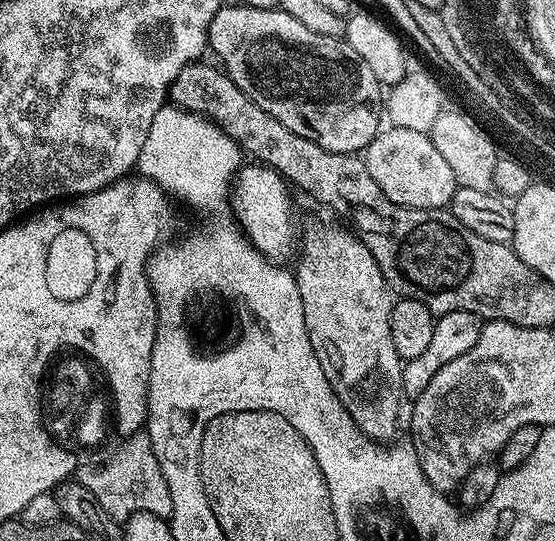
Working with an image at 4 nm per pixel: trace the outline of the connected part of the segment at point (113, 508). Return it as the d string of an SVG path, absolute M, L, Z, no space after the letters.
M139 431L127 436L123 442L106 463L100 463L97 467L84 467L81 471L79 468L79 483L94 493L102 509L106 509L112 519L126 521L138 513L154 513L160 519L168 519L172 513L170 489L166 486L166 477L162 477L158 457L154 457L150 437L147 432Z

